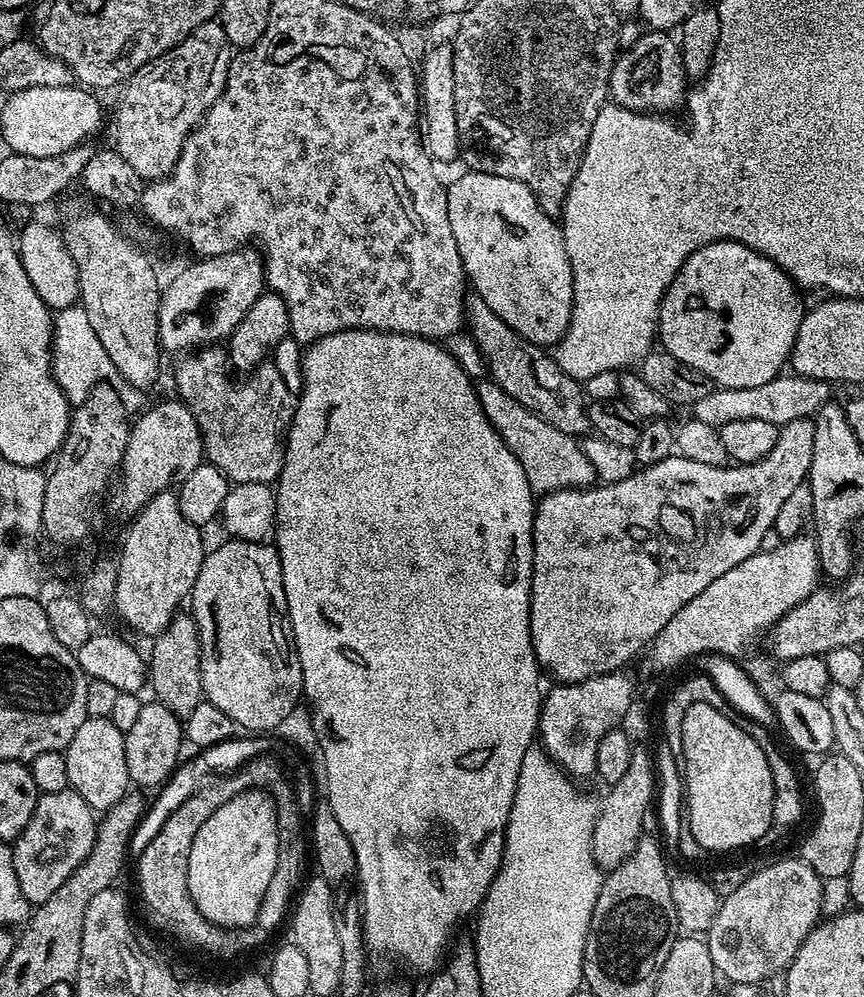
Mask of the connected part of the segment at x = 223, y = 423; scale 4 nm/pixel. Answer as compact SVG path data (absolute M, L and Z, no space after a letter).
M205 346L185 355L181 360L184 361L176 368L175 395L187 406L190 414L194 414L198 422L200 432L204 436L205 461L214 465L232 484L271 485L279 480L284 461L282 437L285 435L286 426L292 422L294 400L275 363L265 362L257 365L250 374L241 379L244 380L241 384L235 384L228 377L230 364L223 347Z

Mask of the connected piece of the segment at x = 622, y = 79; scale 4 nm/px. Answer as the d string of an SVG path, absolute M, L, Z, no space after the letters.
M644 30L628 49L625 47L617 55L608 83L612 104L638 112L664 110L660 108L685 103L690 91L690 77L682 62L679 43L668 36L671 35L664 30Z

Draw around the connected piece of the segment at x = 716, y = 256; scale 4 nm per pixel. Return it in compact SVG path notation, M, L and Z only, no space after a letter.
M716 240L712 244L702 244L688 255L684 265L676 271L676 277L664 292L664 297L660 302L658 340L659 343L664 343L661 344L663 351L674 354L674 358L686 362L686 366L694 366L694 370L706 374L713 385L720 388L762 386L762 382L770 382L774 377L781 375L789 363L792 348L796 345L796 335L806 311L806 303L804 304L804 300L800 295L802 295L801 289L787 272L784 272L768 256L755 252L750 246L739 244L736 240Z

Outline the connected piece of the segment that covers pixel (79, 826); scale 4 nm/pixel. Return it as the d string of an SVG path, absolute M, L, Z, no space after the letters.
M71 787L40 795L30 822L26 822L26 830L11 845L14 874L18 874L18 886L22 886L29 905L46 902L84 864L96 841L97 823L97 813Z

